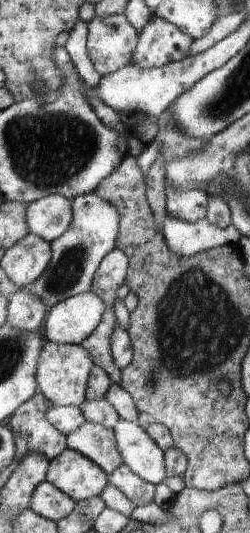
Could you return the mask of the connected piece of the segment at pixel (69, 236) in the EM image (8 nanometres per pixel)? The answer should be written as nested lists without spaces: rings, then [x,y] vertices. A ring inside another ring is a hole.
[[[96,192],[73,198],[73,213],[71,228],[53,242],[53,261],[49,269],[30,287],[36,296],[40,296],[40,300],[44,300],[48,309],[70,297],[93,290],[99,266],[117,247],[118,234],[121,233],[118,208]]]

